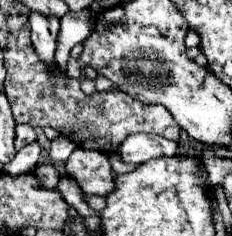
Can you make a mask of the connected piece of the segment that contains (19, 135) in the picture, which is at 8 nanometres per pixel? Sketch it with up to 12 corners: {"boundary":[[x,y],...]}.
{"boundary":[[16,125],[16,149],[36,141],[36,131]]}

